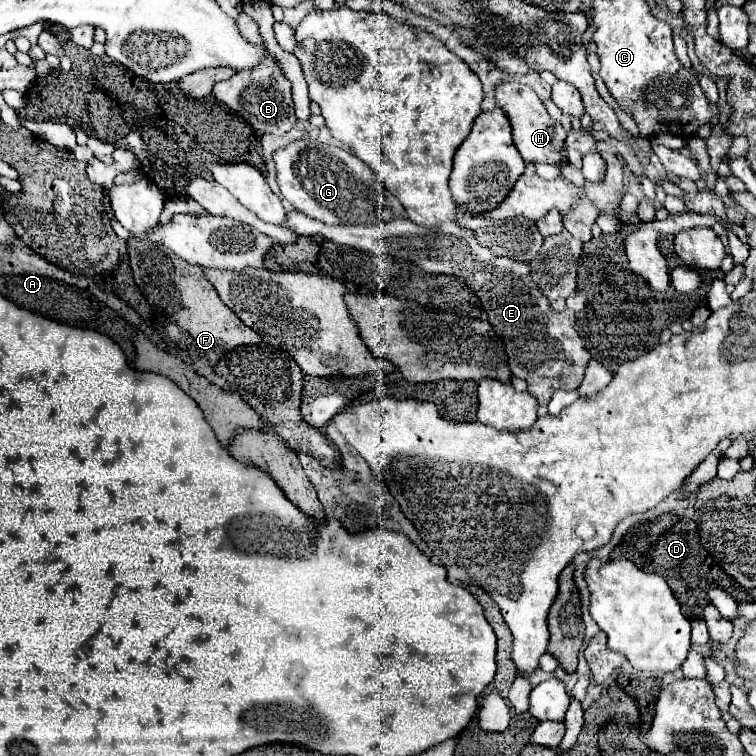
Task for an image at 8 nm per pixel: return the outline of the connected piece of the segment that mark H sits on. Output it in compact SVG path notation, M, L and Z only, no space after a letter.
M500 81L496 85L496 107L500 107L510 123L512 123L512 137L514 143L520 151L520 155L524 157L526 163L548 163L548 165L558 165L562 161L562 147L566 141L566 131L562 129L560 123L556 123L544 103L538 99L538 95L524 83L516 83L516 81Z

